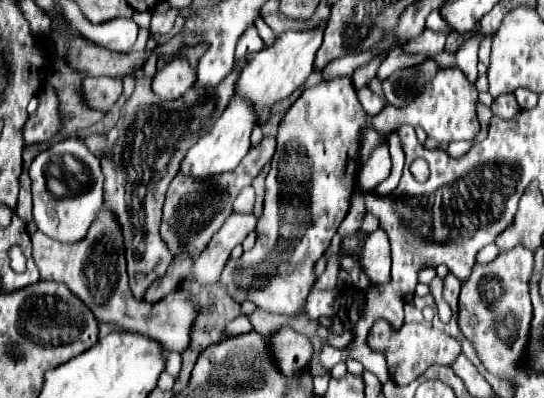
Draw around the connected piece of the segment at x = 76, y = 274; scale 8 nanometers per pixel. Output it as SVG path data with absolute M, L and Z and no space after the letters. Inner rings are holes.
M103 205L99 217L91 225L87 237L79 243L65 245L59 241L51 241L41 231L31 235L33 241L33 261L41 273L41 279L53 279L57 283L63 283L69 287L73 295L77 295L99 321L113 323L119 329L125 331L137 331L151 339L157 339L163 347L171 351L185 351L191 343L191 329L195 325L199 305L193 295L187 295L185 291L171 291L167 297L163 297L155 305L141 303L133 297L129 283L127 283L127 269L125 269L125 251L123 251L123 235L115 221L115 217L109 213L109 209Z

